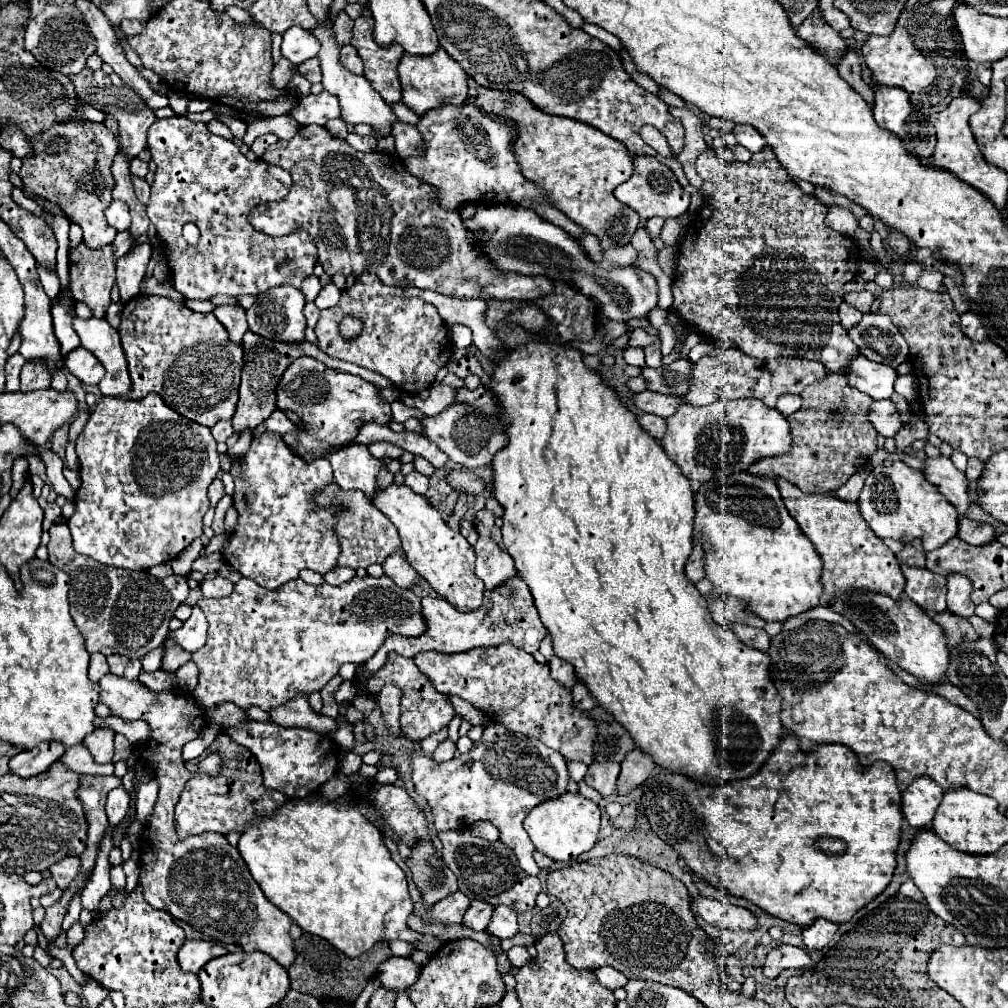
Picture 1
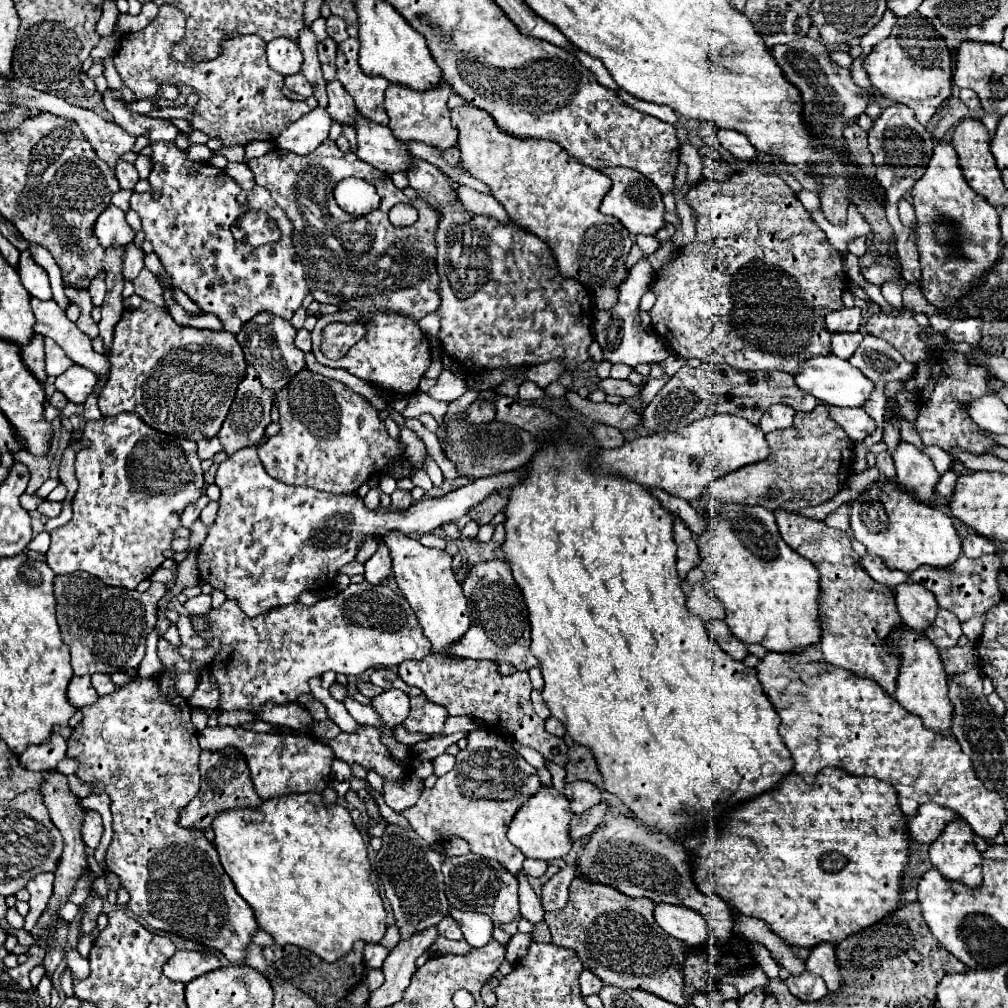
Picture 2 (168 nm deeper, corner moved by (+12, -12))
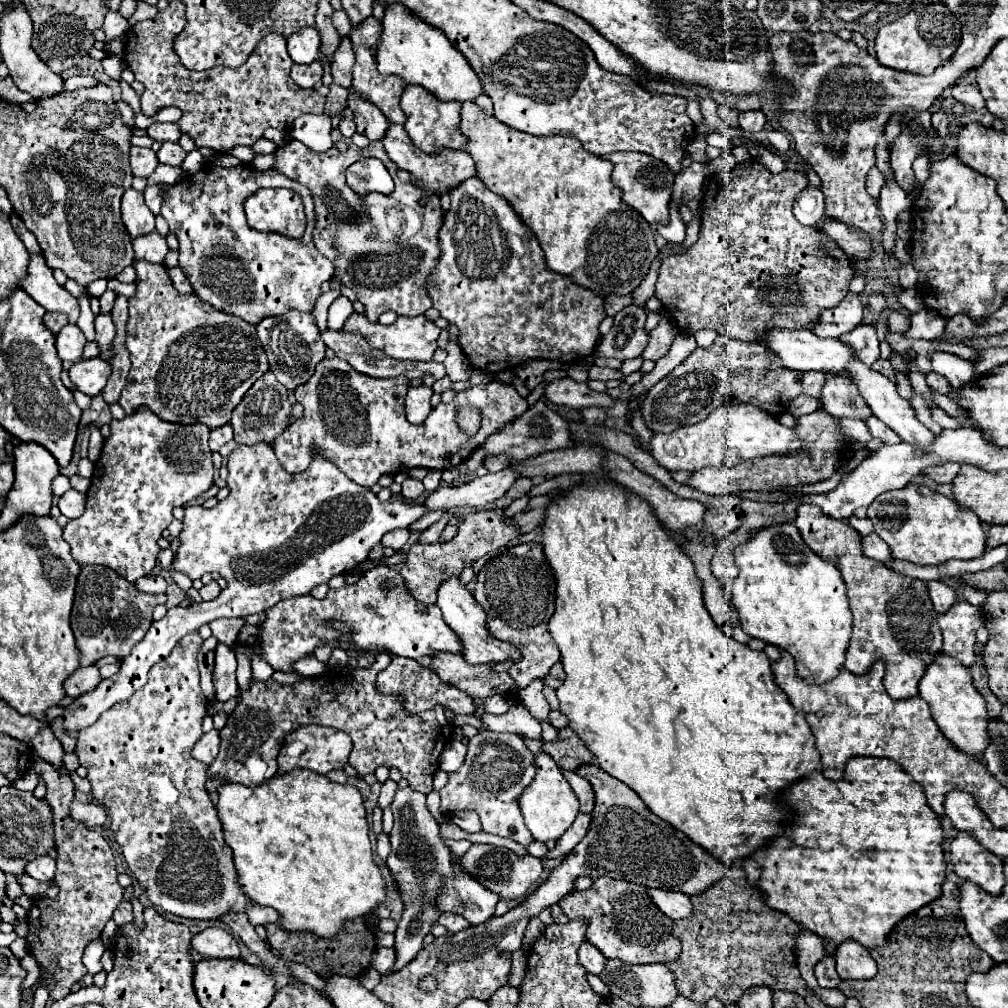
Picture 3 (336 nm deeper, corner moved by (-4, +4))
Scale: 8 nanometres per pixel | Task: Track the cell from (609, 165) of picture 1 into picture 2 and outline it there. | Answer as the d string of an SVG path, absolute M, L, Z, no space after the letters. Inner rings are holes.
M472 104L454 108L452 124L456 124L458 130L458 148L464 168L490 188L492 196L504 206L508 216L520 228L526 228L540 240L546 240L556 258L560 276L580 282L586 290L594 290L596 286L616 288L628 278L626 258L632 248L630 232L616 218L598 212L602 196L610 188L608 176L600 174L600 170L576 164L576 160L570 160L568 152L564 152L560 144L548 140L520 140L504 134L488 112L482 112Z

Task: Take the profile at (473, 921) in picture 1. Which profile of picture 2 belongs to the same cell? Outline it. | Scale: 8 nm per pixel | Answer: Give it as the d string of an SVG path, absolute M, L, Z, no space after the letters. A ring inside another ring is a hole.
M446 916L446 918L436 926L436 930L438 930L440 936L450 938L450 940L462 940L462 938L464 938L462 932L460 932L460 928L458 928L458 924L456 924L456 920L452 920L450 916Z

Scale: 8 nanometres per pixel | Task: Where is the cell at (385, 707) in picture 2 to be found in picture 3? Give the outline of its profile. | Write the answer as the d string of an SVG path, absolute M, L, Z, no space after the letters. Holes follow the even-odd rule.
M380 652L374 666L354 668L352 688L340 682L340 672L336 670L306 678L294 686L280 686L274 680L252 680L250 690L240 694L238 708L228 716L228 724L220 730L220 754L210 764L212 784L206 784L208 792L214 792L226 783L258 786L270 780L278 772L276 756L284 736L302 724L320 724L350 734L352 750L348 763L358 770L360 778L374 772L376 766L396 766L412 788L428 794L432 790L432 776L438 770L438 756L448 738L452 738L452 728L444 716L444 708L408 714L404 704L398 704L398 696L386 696L376 688L376 674L390 662L390 655Z

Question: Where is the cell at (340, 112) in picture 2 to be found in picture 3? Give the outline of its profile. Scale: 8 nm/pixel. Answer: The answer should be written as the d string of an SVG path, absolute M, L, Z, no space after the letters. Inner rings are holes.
M350 88L348 108L354 114L358 132L364 134L368 140L380 140L380 136L384 136L384 132L390 126L388 118L384 118L384 114L370 100L364 100L362 96L358 96L354 88Z

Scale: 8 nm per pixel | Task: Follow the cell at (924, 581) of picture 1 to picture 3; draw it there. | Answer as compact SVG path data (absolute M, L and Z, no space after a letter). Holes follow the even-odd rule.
M938 580L928 582L928 592L930 592L930 598L932 598L934 610L938 614L946 612L952 606L952 602L956 602L956 592L950 586L946 586L944 582L938 582Z

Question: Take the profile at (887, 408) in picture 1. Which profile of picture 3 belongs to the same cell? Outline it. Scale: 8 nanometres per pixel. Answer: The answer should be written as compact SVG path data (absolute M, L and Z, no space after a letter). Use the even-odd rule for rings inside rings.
M828 376L824 384L824 392L820 396L822 408L838 418L860 418L868 420L872 410L862 398L858 386L846 376Z

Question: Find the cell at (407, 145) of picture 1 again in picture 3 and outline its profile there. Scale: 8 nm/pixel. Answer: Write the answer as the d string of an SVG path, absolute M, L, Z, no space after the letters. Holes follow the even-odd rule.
M468 178L452 188L450 200L450 210L440 228L442 254L428 278L428 294L440 316L458 326L460 346L468 362L478 370L496 374L532 358L580 362L594 354L600 340L598 324L606 318L604 300L576 284L570 276L550 270L536 234L522 222L504 196L488 190L478 178Z

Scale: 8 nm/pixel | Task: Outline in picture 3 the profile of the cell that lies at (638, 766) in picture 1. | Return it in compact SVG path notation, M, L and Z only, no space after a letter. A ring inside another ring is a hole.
M578 814L576 816L576 820L574 820L574 824L562 834L562 838L558 840L558 846L554 848L554 850L550 850L544 858L556 858L556 856L564 856L564 854L568 854L584 836L586 836L586 830L588 830L588 826L590 826L590 822L592 822L592 814Z

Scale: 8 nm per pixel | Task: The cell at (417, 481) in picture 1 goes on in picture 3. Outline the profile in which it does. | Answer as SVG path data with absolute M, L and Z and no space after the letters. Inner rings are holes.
M406 478L406 480L402 482L402 496L404 496L404 498L416 500L416 498L420 498L422 494L424 494L424 484L422 484L420 480L416 480L416 478Z

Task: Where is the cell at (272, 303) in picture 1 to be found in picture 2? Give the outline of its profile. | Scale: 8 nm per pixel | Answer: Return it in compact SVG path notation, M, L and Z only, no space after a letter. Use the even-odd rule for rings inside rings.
M262 312L254 316L248 324L244 324L242 330L236 334L236 338L244 350L248 364L252 364L254 370L258 372L264 388L272 390L272 402L276 402L276 394L280 392L280 388L284 388L284 384L288 384L288 380L292 380L292 376L296 376L306 366L304 352L294 346L294 338L296 338L294 326L282 320L280 316Z

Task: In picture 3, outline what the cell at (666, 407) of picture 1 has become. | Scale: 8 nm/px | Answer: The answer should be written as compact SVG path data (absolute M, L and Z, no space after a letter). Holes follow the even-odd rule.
M572 378L552 380L546 390L546 398L554 404L572 406L572 408L590 408L590 406L614 406L614 398L606 392L594 392L586 384Z

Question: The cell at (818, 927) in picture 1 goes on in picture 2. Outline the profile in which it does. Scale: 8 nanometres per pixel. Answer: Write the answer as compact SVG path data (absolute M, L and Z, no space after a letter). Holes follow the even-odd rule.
M832 944L814 946L806 960L806 970L818 974L826 982L828 992L836 992L844 986L844 976L840 974L836 950Z

